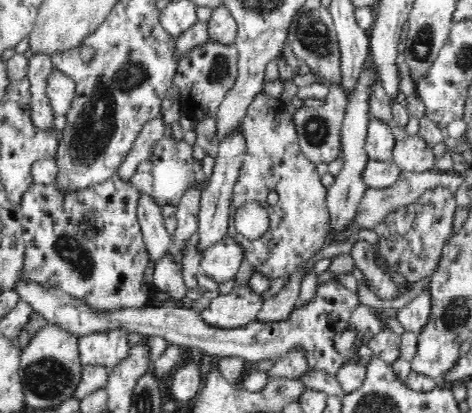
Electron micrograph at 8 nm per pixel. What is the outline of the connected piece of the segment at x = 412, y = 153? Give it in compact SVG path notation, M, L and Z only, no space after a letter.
M419 133L397 141L392 160L400 169L415 172L435 171L439 162L434 146Z

